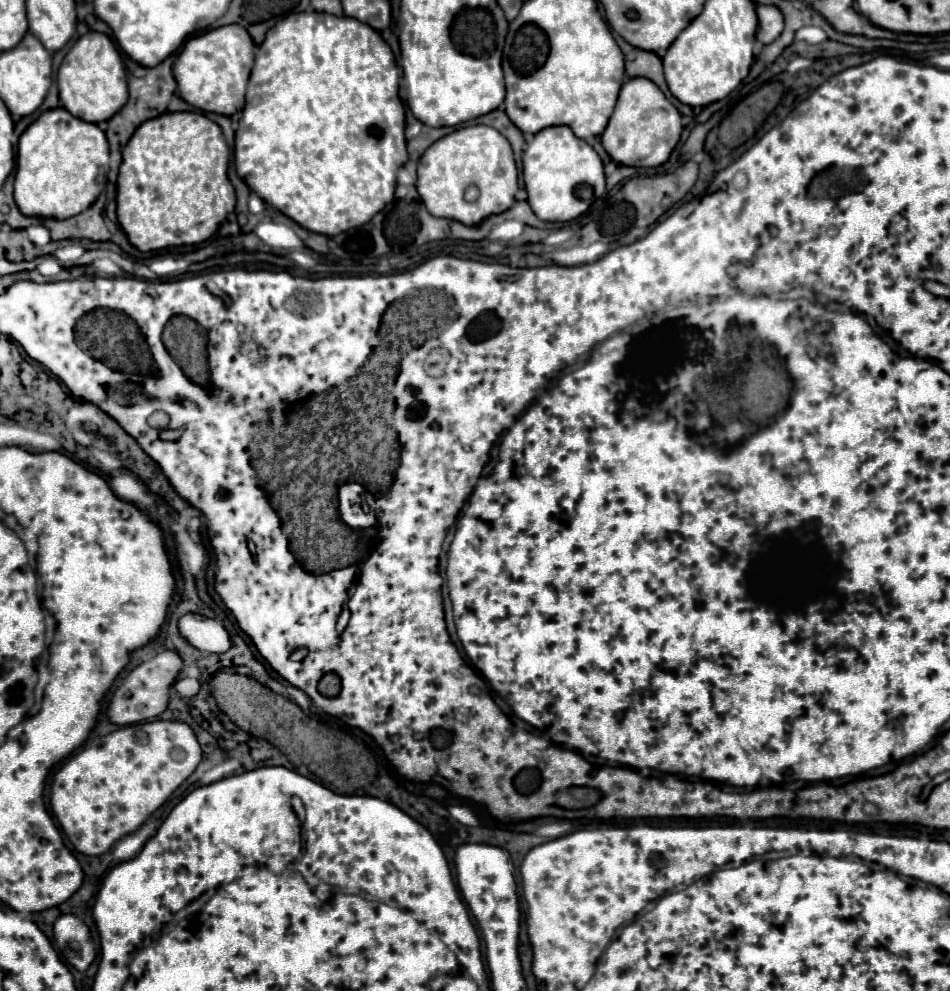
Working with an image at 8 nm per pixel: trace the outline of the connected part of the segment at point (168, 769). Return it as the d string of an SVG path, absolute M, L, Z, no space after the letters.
M154 720L120 727L104 737L98 747L84 747L74 753L56 773L50 787L50 807L62 832L68 835L76 851L84 855L102 855L118 839L136 831L196 769L202 759L202 749L196 735L186 723Z

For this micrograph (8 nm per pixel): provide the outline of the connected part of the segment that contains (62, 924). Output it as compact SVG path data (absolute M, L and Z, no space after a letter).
M62 915L54 923L54 937L62 957L78 971L86 971L96 959L96 947L90 929L76 915Z

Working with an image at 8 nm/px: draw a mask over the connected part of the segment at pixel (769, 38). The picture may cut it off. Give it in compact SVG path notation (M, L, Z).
M758 5L756 7L756 13L758 13L758 33L756 33L756 39L762 43L762 45L768 45L772 43L784 29L784 19L782 19L782 13L776 9L776 7L768 7L768 5Z

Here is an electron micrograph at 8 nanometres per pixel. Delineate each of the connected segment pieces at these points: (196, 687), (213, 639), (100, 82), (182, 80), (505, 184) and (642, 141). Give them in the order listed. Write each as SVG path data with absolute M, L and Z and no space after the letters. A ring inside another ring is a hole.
M180 677L176 679L176 683L172 685L176 693L180 693L182 697L194 697L198 691L200 691L200 683L196 679L190 679L190 677Z
M198 613L182 615L178 619L178 631L192 647L206 653L224 653L230 647L226 629L214 619L202 617Z
M90 31L80 37L58 69L58 91L66 111L88 123L108 121L128 99L126 71L114 43L104 35Z
M224 25L190 37L174 63L178 95L196 109L218 115L234 115L244 107L244 91L254 63L254 41L242 25Z
M488 125L456 129L424 151L418 161L416 189L432 215L456 219L468 227L476 227L488 215L502 213L514 205L514 195L518 191L518 169L514 163L512 147L504 135ZM470 185L476 185L480 191L474 203L466 203L464 199L464 191Z
M644 77L628 79L616 103L616 109L610 117L606 131L602 133L602 145L612 161L628 167L658 167L668 161L670 153L680 141L682 135L682 115L678 109L664 97L664 93Z

